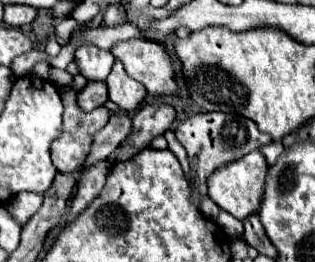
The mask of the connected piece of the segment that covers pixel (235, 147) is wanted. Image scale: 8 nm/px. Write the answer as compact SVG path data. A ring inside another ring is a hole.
M203 112L203 114L193 114L191 118L187 118L185 122L179 124L179 128L175 130L177 140L181 142L181 146L187 152L189 158L189 168L191 168L191 186L195 190L195 194L199 196L199 210L211 218L217 220L219 216L219 206L211 202L211 198L207 196L207 178L219 170L221 166L235 162L239 158L243 158L245 154L261 148L263 144L269 144L271 138L269 134L259 132L257 124L245 116L231 116L225 112Z

